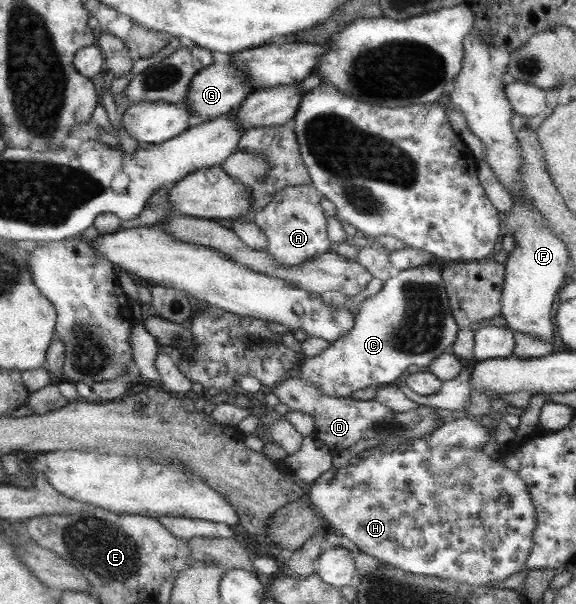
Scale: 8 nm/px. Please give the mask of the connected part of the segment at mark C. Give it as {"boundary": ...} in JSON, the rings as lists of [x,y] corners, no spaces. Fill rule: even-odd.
{"boundary":[[[415,267],[400,271],[396,277],[384,282],[383,289],[373,297],[369,297],[359,305],[359,313],[355,315],[354,327],[347,336],[332,342],[318,356],[305,358],[298,364],[294,377],[307,381],[309,385],[318,386],[323,393],[333,397],[349,397],[357,389],[394,385],[398,377],[409,365],[427,367],[433,359],[451,349],[459,333],[458,320],[453,311],[449,311],[449,301],[445,293],[441,271],[437,267]]]}

